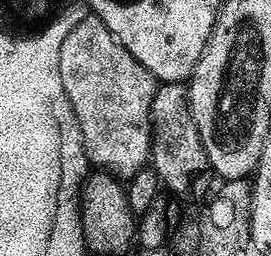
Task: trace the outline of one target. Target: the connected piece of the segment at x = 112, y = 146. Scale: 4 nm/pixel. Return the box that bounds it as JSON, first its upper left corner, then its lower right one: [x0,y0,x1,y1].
[58,16,158,180]

